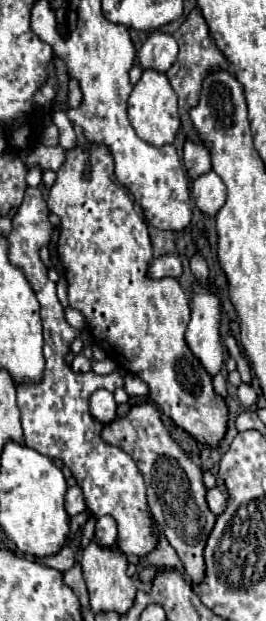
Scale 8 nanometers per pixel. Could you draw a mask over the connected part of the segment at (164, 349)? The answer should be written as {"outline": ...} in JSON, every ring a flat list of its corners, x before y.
{"outline":[[87,143,87,147,73,147,73,149,67,149,67,157,65,157,65,163,57,169,57,179,53,183,53,187,49,189,49,197,47,197,47,207,61,219,61,233,59,233,59,241,57,241,57,253,59,253,59,261,63,263,65,267,65,277,67,277,67,283,69,283,69,305,79,309,85,319,87,319,87,327,93,335,93,341,105,349,107,357,121,369,125,369,127,373,133,373,137,377,141,377,147,387,149,387,149,397,161,407,161,411,171,417,181,429,185,429,189,435,193,435,199,443,205,443,209,447,217,447,221,437,225,435,225,429,227,429,227,405,225,401,215,395,213,391,213,385,211,385,211,377,205,373,203,365,197,361,197,357,193,357,191,349,187,347,185,343,185,329,187,329,187,323,189,323,189,299,183,291,183,287,177,283,177,279,173,277,163,277,163,279,153,279,149,277,149,263,151,263,151,241,149,241,149,233,147,233,147,225,145,221,135,213,135,207,133,207,133,201,129,199,127,191,115,183,113,179,113,155,109,151,107,145,99,145,99,143]]}

